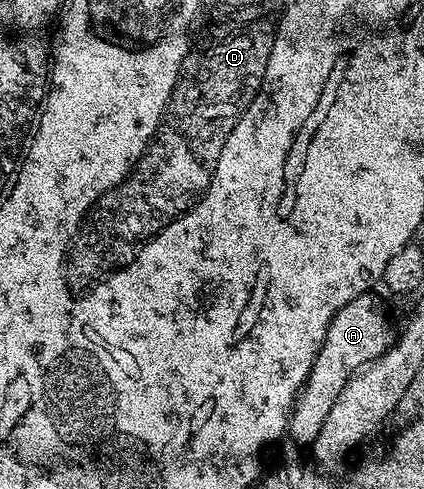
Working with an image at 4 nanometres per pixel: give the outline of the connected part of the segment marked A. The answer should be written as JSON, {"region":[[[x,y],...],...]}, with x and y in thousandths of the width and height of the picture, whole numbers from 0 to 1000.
{"region":[[[880,599],[840,603],[778,656],[769,689],[759,697],[745,736],[726,763],[726,775],[710,791],[689,847],[679,853],[677,888],[698,906],[733,910],[752,890],[771,847],[785,836],[807,796],[823,775],[851,753],[866,751],[880,734],[922,714],[929,699],[925,661],[906,620]]]}

